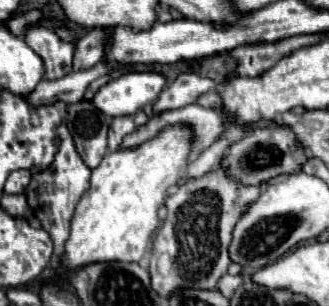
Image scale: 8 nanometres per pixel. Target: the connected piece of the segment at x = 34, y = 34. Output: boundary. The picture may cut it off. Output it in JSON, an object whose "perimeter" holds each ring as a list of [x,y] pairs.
{"perimeter":[[[32,28],[26,32],[24,40],[44,62],[44,80],[58,80],[72,72],[74,44],[62,42],[48,28]]]}

